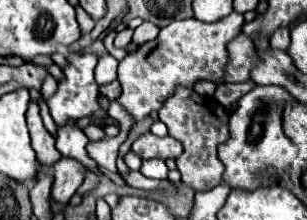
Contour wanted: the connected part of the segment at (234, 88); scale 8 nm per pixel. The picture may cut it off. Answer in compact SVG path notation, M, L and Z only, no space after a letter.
M247 81L247 83L221 83L217 85L217 91L215 91L215 99L225 105L225 107L231 107L233 103L237 103L239 97L243 97L249 89L253 89L255 83L253 81Z

